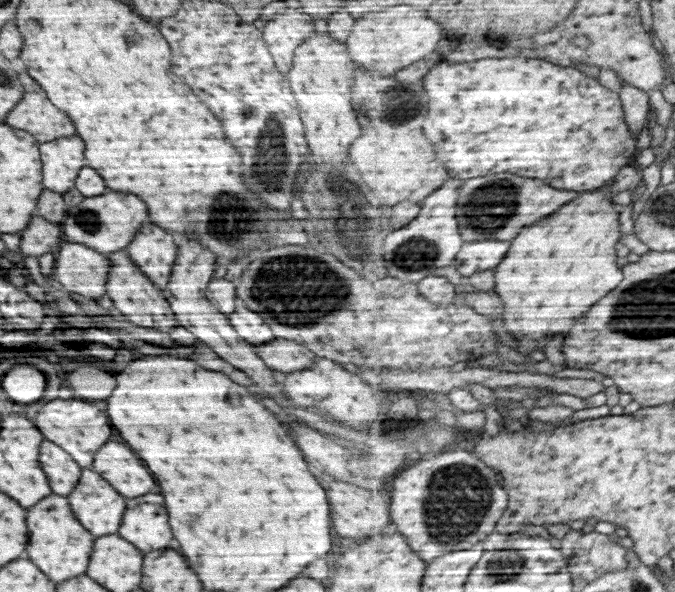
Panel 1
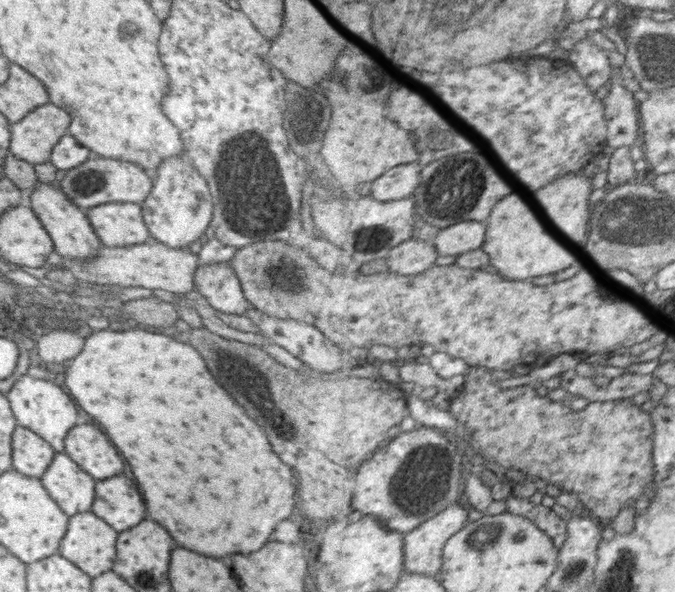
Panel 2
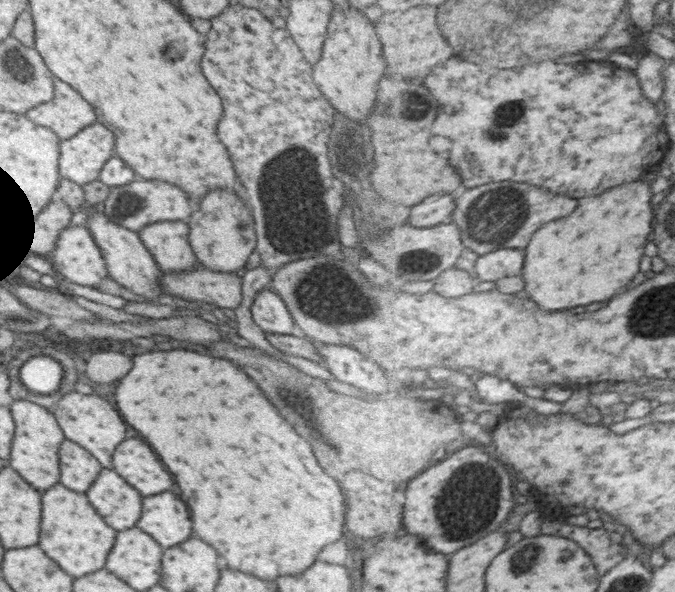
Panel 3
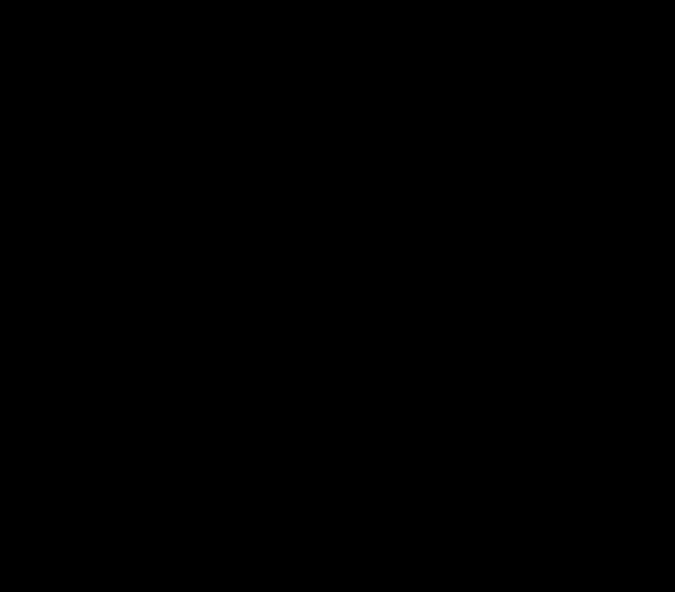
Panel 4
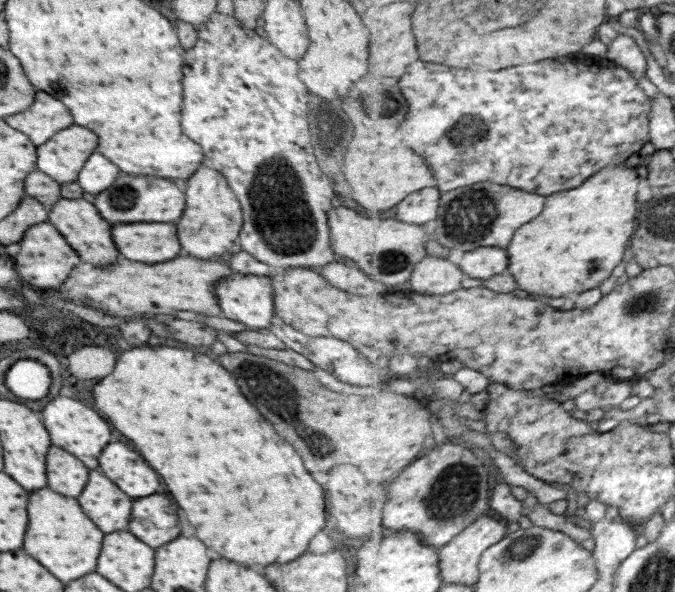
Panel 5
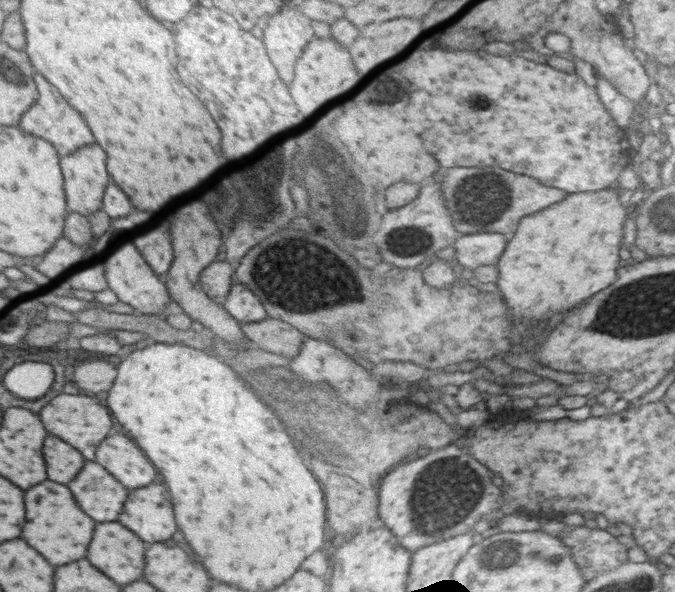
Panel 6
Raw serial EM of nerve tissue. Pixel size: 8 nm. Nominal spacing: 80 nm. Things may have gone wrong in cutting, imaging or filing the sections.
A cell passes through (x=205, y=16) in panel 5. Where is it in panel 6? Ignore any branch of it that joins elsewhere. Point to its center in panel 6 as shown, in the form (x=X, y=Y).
(x=169, y=6)

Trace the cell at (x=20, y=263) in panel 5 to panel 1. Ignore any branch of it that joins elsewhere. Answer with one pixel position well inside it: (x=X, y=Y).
(x=77, y=269)

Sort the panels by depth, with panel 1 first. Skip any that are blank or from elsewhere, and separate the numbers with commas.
1, 6, 3, 2, 5

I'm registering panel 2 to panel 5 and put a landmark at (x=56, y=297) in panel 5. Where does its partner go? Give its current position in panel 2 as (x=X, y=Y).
(x=25, y=277)

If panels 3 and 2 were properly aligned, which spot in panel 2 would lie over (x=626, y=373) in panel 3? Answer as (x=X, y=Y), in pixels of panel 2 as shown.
(x=587, y=345)

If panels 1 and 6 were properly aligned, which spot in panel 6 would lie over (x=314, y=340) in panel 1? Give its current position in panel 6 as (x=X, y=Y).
(x=309, y=324)

